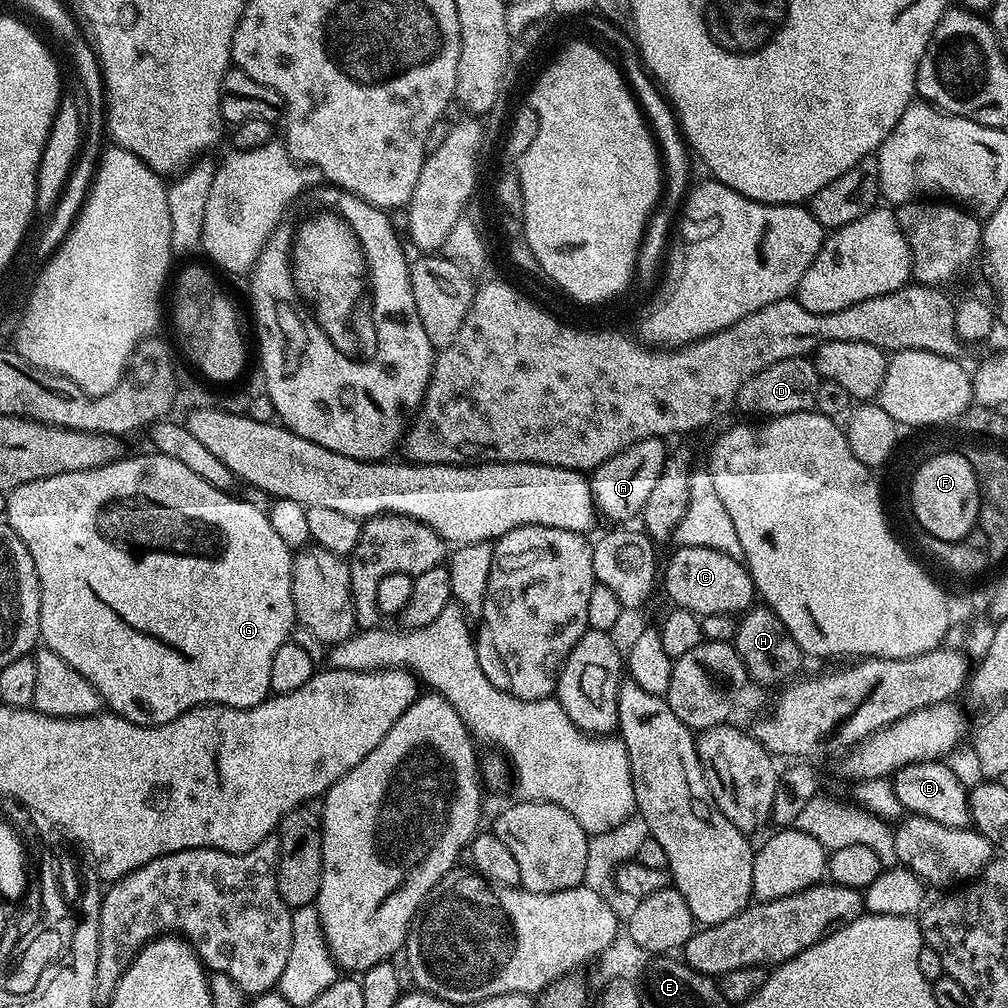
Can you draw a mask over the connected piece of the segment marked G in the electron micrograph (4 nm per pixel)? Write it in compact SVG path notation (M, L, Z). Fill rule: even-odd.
M159 454L151 455L125 455L123 458L115 460L113 464L107 464L94 470L58 474L50 478L26 482L12 492L7 493L6 496L6 500L8 500L6 522L16 531L18 538L22 538L22 542L26 542L26 550L30 550L30 558L34 558L34 566L38 574L38 582L40 583L40 640L43 647L54 650L54 654L58 654L58 658L62 658L62 662L66 662L74 670L78 670L78 674L82 674L82 678L86 678L86 682L90 682L90 686L94 686L94 690L99 694L101 701L107 707L108 704L112 707L109 709L115 715L126 718L135 724L144 724L148 728L155 724L170 722L174 718L186 714L191 708L198 708L206 704L222 704L226 708L253 708L261 704L263 700L268 699L272 692L270 665L274 663L274 654L277 653L278 646L289 643L292 630L298 624L296 611L294 610L294 598L292 597L292 557L294 552L293 549L286 546L286 542L282 542L282 538L278 538L278 530L274 530L267 511L263 507L251 505L250 502L246 502L239 495L229 494L225 489L210 486L210 482L202 482L202 478L198 478L198 474L194 474L194 470L182 466L182 462L178 462L174 458Z

